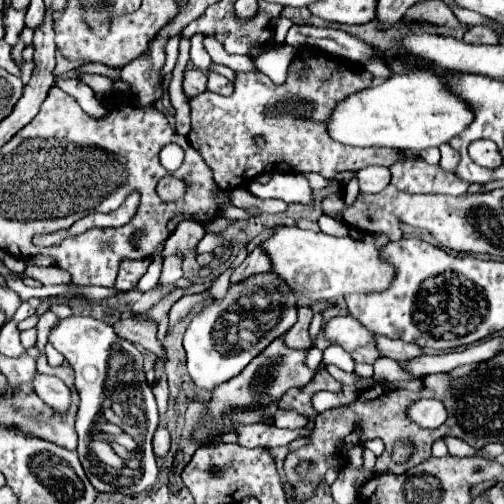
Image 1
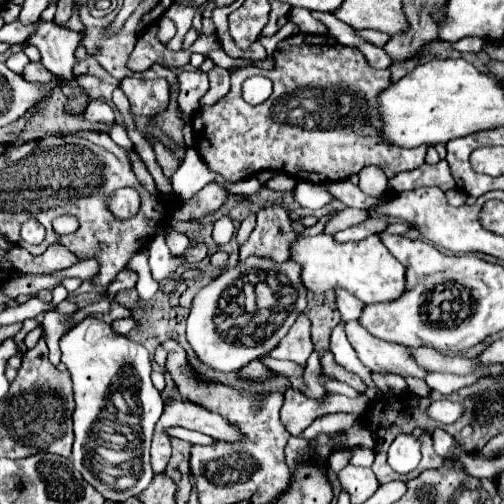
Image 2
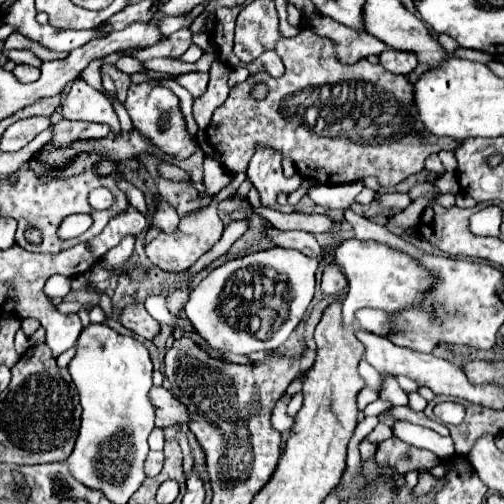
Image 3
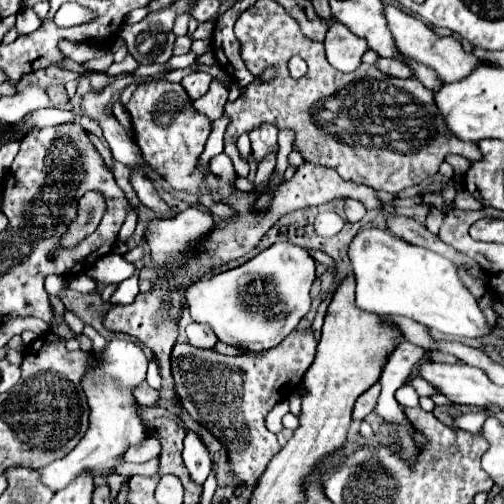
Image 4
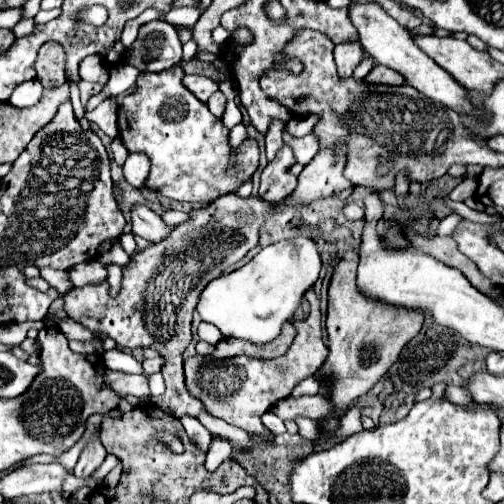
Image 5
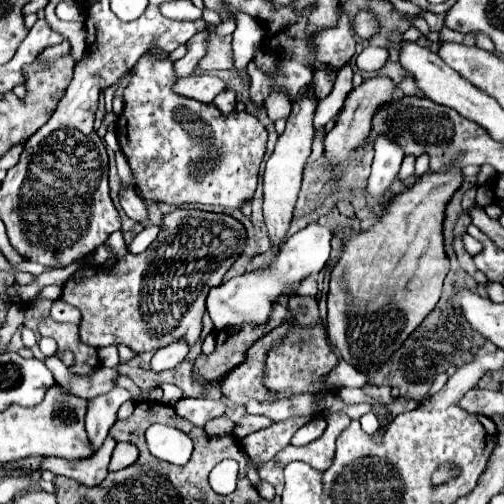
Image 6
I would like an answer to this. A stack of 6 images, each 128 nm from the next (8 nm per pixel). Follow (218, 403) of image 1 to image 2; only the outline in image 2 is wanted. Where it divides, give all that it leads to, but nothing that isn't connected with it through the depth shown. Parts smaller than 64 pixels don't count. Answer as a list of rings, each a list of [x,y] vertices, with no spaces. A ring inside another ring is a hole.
[[[252,360],[250,364],[246,364],[246,366],[240,370],[240,374],[242,374],[244,378],[252,378],[252,380],[260,380],[260,382],[274,380],[274,378],[270,376],[270,370],[262,364],[262,360]],[[322,378],[322,386],[326,388],[326,392],[346,394],[346,396],[350,396],[350,398],[356,398],[356,396],[358,396],[358,392],[356,392],[354,388],[350,388],[348,384],[344,384],[344,382],[336,382],[336,380],[326,380],[326,378]]]

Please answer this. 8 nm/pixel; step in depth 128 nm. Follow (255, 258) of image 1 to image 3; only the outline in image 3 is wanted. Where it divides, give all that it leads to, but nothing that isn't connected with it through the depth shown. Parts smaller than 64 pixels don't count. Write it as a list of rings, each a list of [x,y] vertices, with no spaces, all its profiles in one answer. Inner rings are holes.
[[[256,146],[254,156],[248,164],[248,178],[258,188],[262,206],[268,208],[276,204],[276,196],[280,192],[294,192],[302,184],[302,178],[298,174],[292,178],[284,176],[280,152],[268,146]],[[268,228],[268,236],[274,242],[274,246],[282,246],[282,248],[294,248],[306,256],[320,256],[322,254],[322,246],[318,244],[318,240],[308,234],[308,232],[284,232],[284,230],[276,230],[276,228]]]

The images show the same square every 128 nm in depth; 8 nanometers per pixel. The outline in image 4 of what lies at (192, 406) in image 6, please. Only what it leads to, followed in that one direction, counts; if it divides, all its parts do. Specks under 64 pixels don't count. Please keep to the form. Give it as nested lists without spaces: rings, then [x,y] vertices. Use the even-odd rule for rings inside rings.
[[[194,430],[186,432],[182,458],[184,458],[184,464],[186,464],[192,480],[196,480],[198,484],[204,484],[206,476],[210,474],[212,460],[210,460],[210,454],[208,454],[208,448],[200,440],[198,432],[194,432]]]

